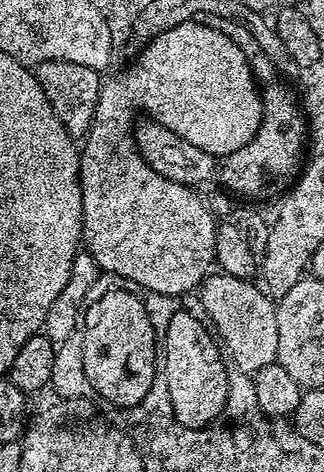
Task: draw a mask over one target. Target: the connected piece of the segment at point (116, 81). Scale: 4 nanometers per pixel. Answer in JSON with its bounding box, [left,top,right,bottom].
[80,21,265,274]

